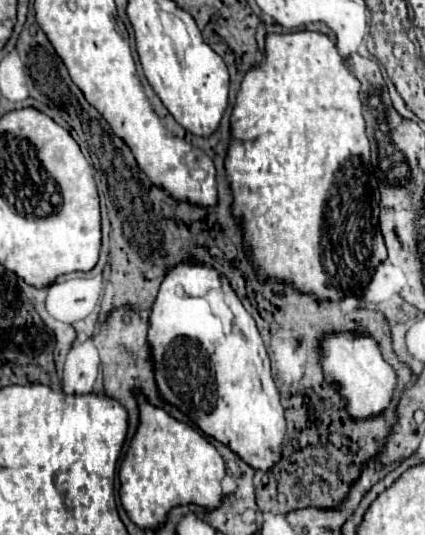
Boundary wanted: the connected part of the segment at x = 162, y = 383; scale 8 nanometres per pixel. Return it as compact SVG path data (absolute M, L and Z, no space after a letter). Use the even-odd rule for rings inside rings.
M178 263L178 267L172 267L158 291L156 301L152 303L152 313L150 313L150 331L148 331L148 343L152 347L152 361L154 361L154 373L156 373L156 383L160 389L162 399L170 401L172 405L176 405L184 415L188 415L200 431L204 431L206 435L218 439L220 443L226 443L234 453L238 453L248 465L252 465L254 469L262 469L268 471L282 455L282 447L284 447L284 439L286 439L286 419L284 419L284 409L280 403L280 393L274 385L272 373L270 373L270 357L266 353L264 341L256 329L256 323L252 319L252 315L244 309L242 301L238 299L238 295L234 293L234 289L230 287L228 279L222 277L214 267L206 267L206 263Z

